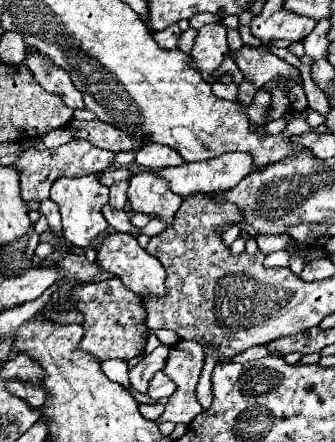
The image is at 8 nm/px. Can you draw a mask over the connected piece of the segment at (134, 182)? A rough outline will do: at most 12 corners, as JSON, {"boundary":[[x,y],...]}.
{"boundary":[[153,171],[129,181],[133,211],[171,221],[181,197]]}

